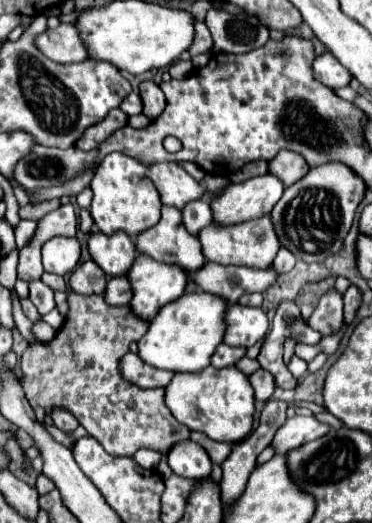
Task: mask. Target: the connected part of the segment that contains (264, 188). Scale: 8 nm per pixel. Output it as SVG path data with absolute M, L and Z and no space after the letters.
M266 173L228 185L222 195L212 201L212 211L218 223L244 223L270 213L282 193L284 183L276 175Z

